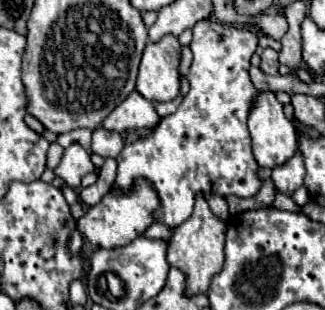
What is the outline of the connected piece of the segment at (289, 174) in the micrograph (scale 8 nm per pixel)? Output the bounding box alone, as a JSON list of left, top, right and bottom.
[272,151,304,195]

